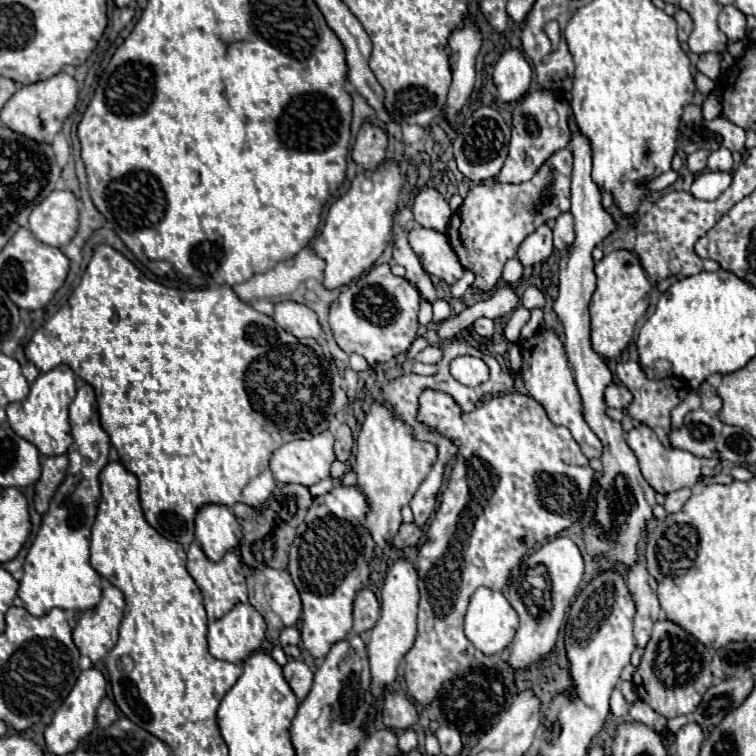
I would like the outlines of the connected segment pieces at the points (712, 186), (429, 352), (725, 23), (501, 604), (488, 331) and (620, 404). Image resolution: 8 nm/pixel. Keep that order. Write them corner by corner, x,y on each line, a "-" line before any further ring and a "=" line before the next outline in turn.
706,171
706,173
696,175
696,181
692,183
690,193
694,197
698,197
698,199
712,201
712,199
716,199
720,193
724,193
730,187
730,181
732,181
732,171
730,173
=
428,345
424,351
420,351
416,355
416,361
422,361
422,363
438,363
440,357
442,357
442,351
438,347
430,347
=
726,5
720,11
718,27
728,37
728,45
734,41
740,41
744,39
744,31
746,31
746,15
740,13
734,5
=
480,587
472,595
466,611
466,619
464,619
464,631
476,649
480,649
484,655
502,653
508,647
508,643
514,639
516,629
518,629
518,615
500,591
=
480,317
478,321
474,321
474,331
480,335
480,337
492,337
494,335
494,321
492,319
486,319
486,317
=
608,385
606,387
606,393
604,393
604,401
608,407
614,407
614,409
626,409
632,401
632,393
624,387
624,385

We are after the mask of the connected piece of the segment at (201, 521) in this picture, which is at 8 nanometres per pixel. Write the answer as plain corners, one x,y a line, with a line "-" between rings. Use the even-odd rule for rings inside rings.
208,503
196,513
196,537
210,561
220,561
242,539
242,529
234,513
226,505

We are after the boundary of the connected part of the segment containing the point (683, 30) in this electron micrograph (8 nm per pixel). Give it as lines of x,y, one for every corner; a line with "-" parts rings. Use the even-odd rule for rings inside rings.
682,9
676,11
674,19
676,19
676,23
678,23
678,41
682,43
682,41
688,39
688,35
690,35
690,31
692,31
692,19
690,19
690,15
688,15
686,11
682,11

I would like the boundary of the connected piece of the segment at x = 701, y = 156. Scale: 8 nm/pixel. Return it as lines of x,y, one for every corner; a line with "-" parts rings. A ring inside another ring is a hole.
700,149
700,151
692,153
692,155
688,155
688,159
686,159
686,167
688,167
692,173
700,173
700,171
704,171
706,161
708,161
708,155
710,155
708,149

